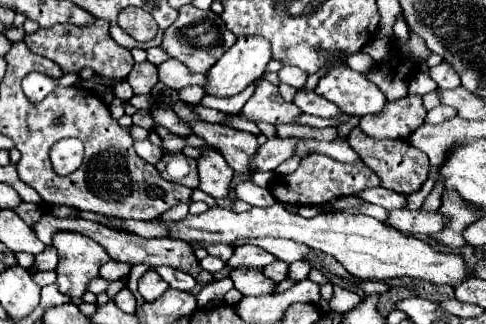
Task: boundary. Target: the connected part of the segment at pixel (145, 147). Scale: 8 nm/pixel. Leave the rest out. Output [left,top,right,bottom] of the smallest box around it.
[134,140,162,164]

